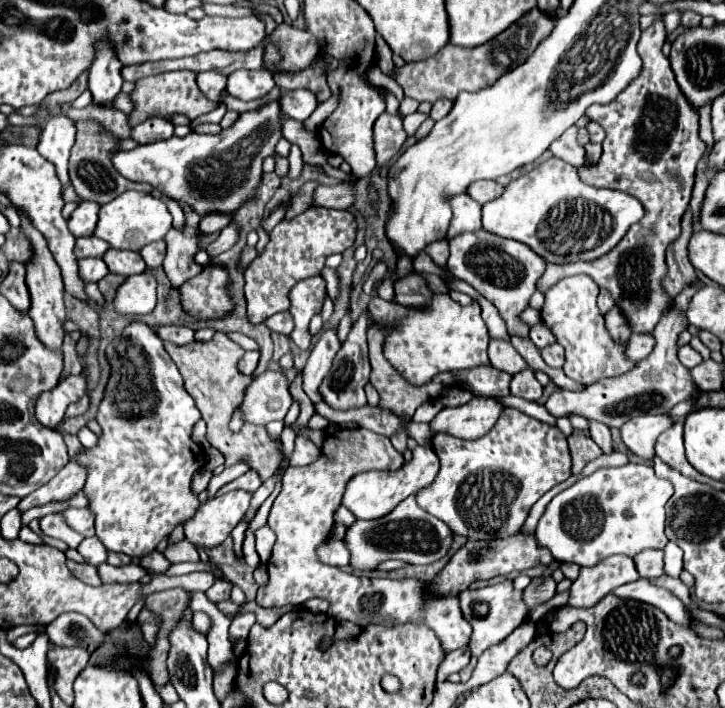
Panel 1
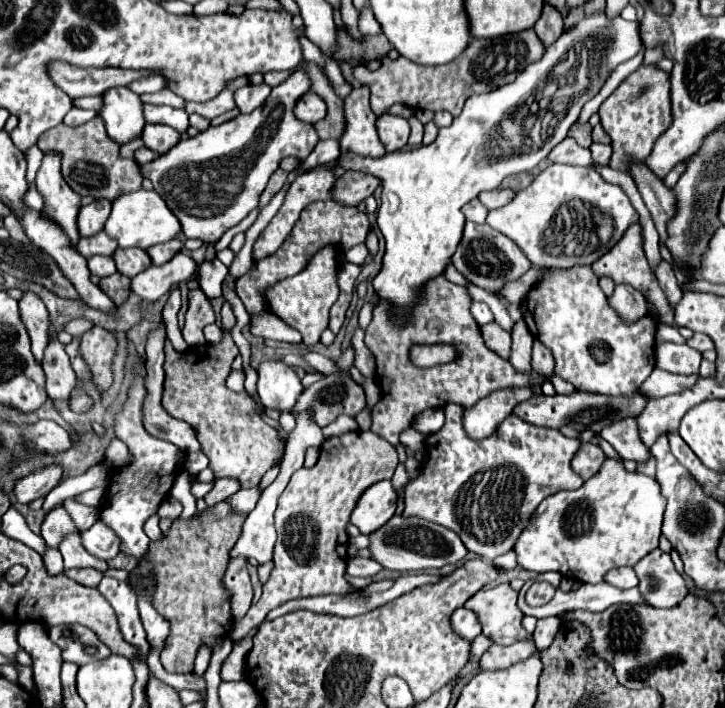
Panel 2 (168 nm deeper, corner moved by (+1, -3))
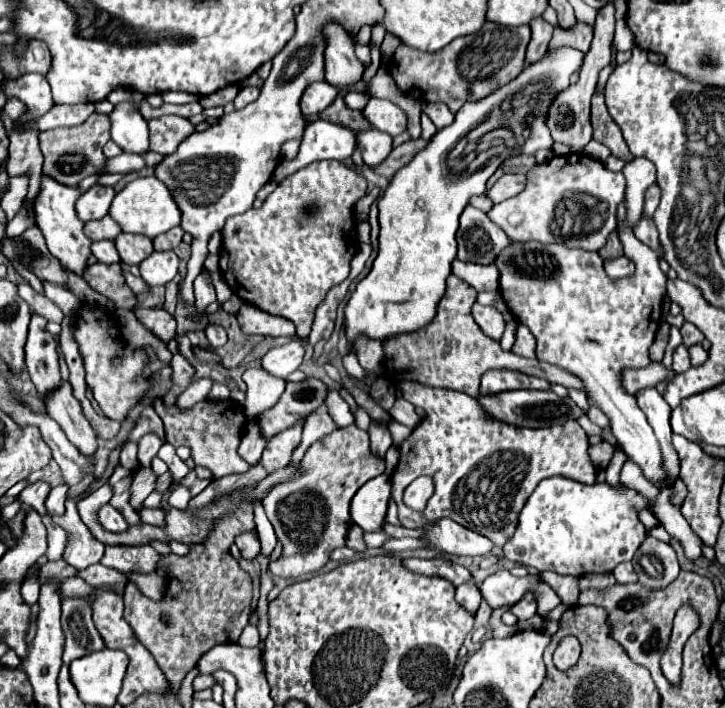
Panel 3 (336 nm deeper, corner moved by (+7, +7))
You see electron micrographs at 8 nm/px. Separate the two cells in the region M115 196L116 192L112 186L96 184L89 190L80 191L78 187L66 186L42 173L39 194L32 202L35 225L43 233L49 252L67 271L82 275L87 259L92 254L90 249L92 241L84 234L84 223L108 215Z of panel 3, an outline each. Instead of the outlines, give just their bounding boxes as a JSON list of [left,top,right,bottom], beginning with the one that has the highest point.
[[32,173,92,275],[76,184,116,223]]

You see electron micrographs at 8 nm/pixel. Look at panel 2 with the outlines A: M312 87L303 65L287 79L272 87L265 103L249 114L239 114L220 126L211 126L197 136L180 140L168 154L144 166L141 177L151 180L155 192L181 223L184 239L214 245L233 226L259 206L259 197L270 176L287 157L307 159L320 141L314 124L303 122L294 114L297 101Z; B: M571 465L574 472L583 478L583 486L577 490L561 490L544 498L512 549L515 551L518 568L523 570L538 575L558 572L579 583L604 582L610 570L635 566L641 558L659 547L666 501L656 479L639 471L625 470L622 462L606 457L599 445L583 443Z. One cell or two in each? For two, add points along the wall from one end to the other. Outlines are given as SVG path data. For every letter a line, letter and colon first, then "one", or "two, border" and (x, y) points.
A: one
B: two, border (606, 457), (598, 472), (584, 481)

